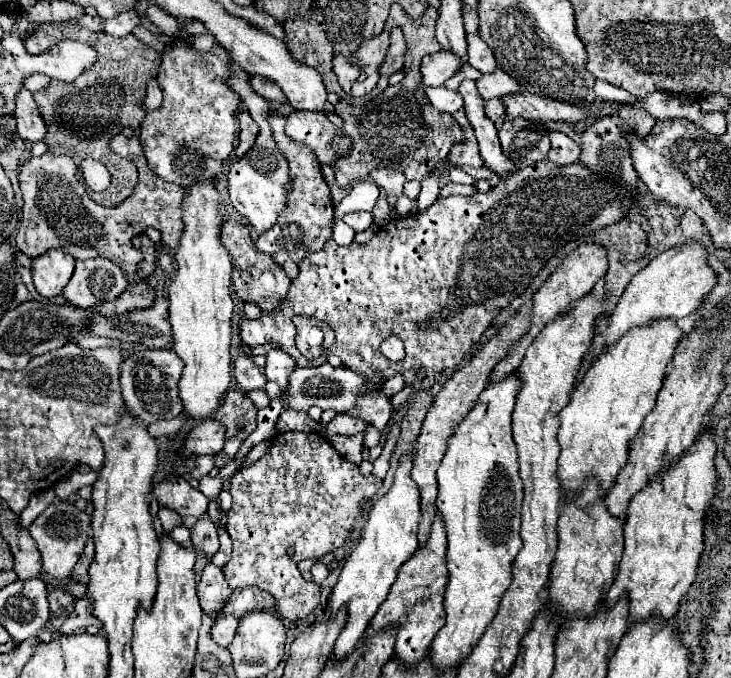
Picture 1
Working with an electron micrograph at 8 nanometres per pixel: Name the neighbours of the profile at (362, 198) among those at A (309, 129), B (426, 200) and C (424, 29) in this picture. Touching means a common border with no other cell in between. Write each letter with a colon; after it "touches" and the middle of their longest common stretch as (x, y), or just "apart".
A: apart
B: apart
C: touches (359, 180)

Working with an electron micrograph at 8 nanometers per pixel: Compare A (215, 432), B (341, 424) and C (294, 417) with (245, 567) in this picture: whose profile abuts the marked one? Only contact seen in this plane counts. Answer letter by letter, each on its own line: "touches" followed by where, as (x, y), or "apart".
A: apart
B: touches (323, 435)
C: touches (298, 430)

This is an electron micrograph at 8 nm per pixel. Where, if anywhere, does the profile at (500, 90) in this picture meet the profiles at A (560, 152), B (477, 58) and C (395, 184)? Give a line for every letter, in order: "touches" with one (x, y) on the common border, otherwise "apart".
A: apart
B: touches (491, 71)
C: apart

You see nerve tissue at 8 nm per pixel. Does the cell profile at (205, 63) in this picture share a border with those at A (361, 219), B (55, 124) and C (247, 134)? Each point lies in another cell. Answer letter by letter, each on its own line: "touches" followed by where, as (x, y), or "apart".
A: apart
B: touches (158, 66)
C: touches (236, 119)

